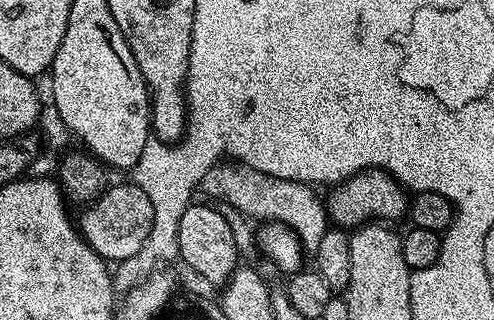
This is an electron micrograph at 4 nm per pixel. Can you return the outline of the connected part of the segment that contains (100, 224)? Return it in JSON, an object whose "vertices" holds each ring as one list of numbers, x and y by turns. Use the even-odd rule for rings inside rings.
{"vertices":[[133,181,121,185,112,184,95,202,90,202,78,220,80,236,99,257,111,263,132,258,144,246,153,225,153,205,145,191]]}

